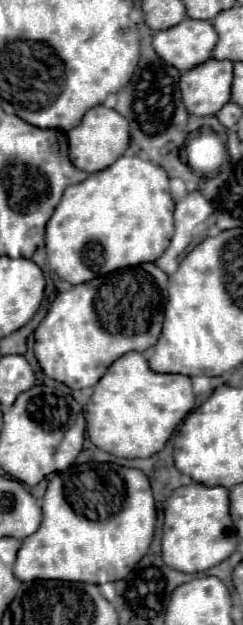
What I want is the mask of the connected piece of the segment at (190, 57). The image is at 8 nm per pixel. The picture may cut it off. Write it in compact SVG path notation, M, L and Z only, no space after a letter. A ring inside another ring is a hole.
M184 19L176 27L158 31L152 39L152 45L162 61L174 65L180 73L184 73L186 69L194 69L198 61L212 57L216 41L218 35L214 33L210 21Z

